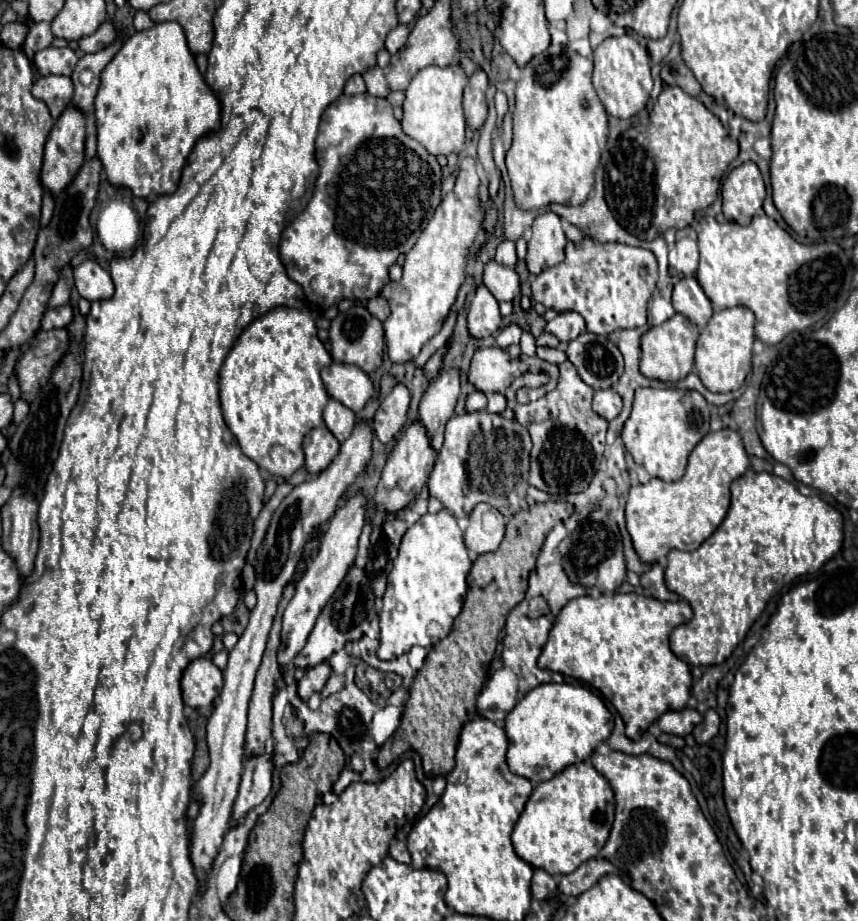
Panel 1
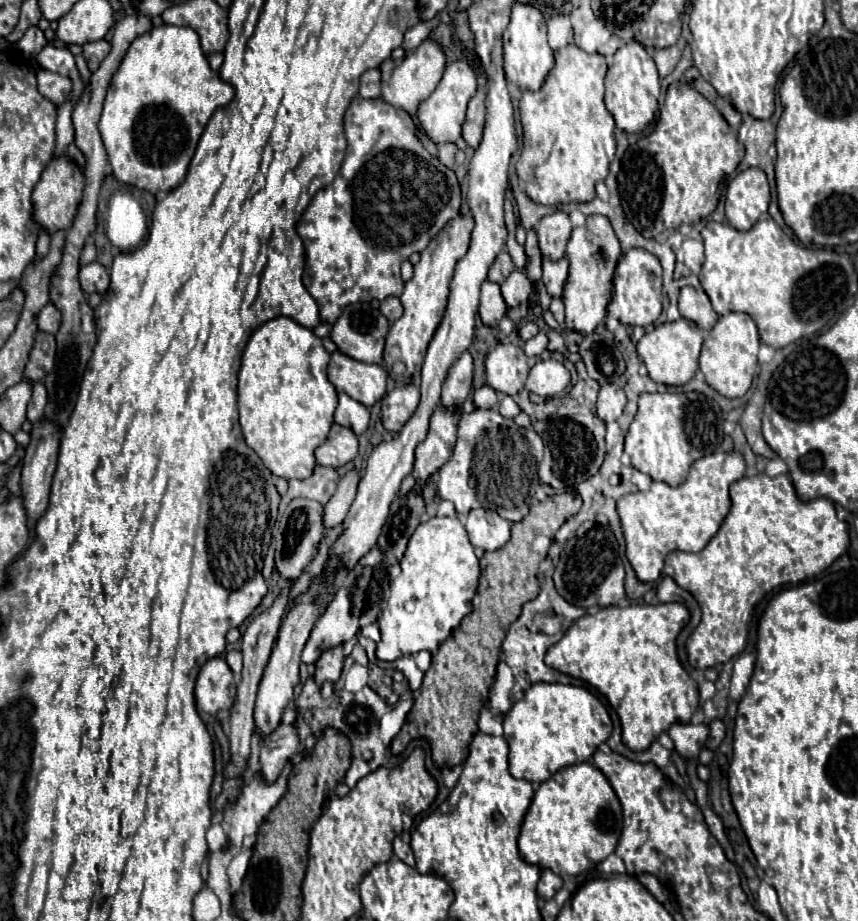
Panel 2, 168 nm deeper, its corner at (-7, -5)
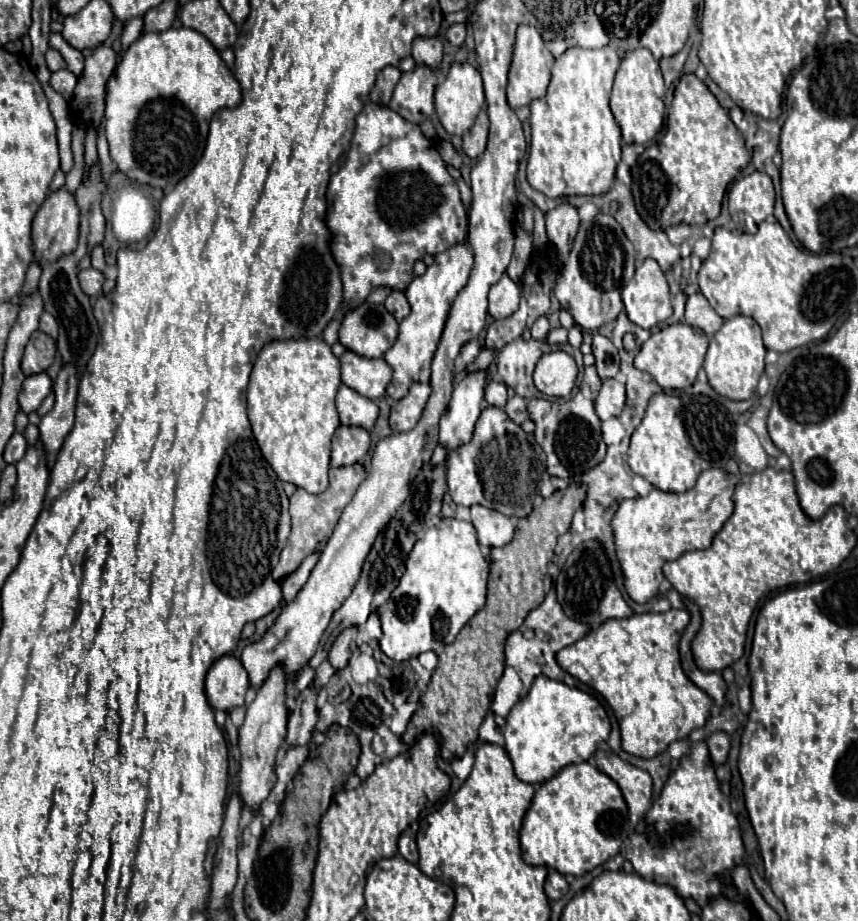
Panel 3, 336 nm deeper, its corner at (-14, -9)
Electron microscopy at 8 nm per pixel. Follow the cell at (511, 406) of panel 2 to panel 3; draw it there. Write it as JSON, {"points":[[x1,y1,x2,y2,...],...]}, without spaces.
{"points":[[510,396,506,402,504,412,510,416,510,420,514,420,516,424,522,424,524,420,528,420,528,412,526,412,526,400,520,396]]}

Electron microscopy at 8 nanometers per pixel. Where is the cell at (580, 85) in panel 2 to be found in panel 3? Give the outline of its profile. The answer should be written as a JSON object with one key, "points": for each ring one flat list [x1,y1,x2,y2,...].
{"points":[[606,46,606,48,602,48,602,50,568,48,560,58,556,58,556,64,554,64,554,68,552,68,550,88,548,88,546,96,536,99,532,104,530,104,530,128,532,128,532,140,530,140,528,149,530,151,528,154,526,173,527,180,530,182,530,186,532,186,534,190,542,192,542,194,544,194,544,196,548,196,548,198,578,196,578,194,580,194,580,196,600,196,600,194,606,194,606,192,610,190,612,180,615,180,616,182,616,174,618,174,620,166,624,168,624,172,628,170,628,174,630,174,630,178,632,178,629,160,633,161,634,165,635,160,637,160,638,156,645,150,645,146,637,144,637,151,633,151,632,154,625,154,623,150,623,143,621,141,622,137,620,126,616,124,616,120,614,120,614,116,612,116,612,112,610,112,610,104,608,104,608,100,610,100,610,90,612,90,612,82,614,82,614,74,616,74,616,70,618,70,618,64,620,64,620,56,618,56,618,52,616,52,614,48,610,48,610,46]]}

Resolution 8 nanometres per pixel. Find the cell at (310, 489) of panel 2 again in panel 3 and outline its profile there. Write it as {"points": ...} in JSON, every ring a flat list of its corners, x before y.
{"points":[[352,464,352,466,346,466,346,468,334,468,334,476,330,478,330,486,322,492,322,494,310,494,302,488,298,488,294,492,294,496,290,498,290,516,292,516,292,532,290,532,290,538,288,538,288,546,284,548,282,556,280,556,280,562,278,566,272,570,272,576,274,580,282,580,286,578,288,574,292,574,300,562,314,550,322,550,326,540,330,538,332,534,332,528,326,528,328,524,338,522,342,510,350,504,350,500,354,498,358,486,364,482,366,478,366,472,364,472,364,466,362,464]]}

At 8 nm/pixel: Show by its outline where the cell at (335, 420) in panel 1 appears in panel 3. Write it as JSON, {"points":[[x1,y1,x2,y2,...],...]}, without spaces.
{"points":[[340,384,338,388,336,408,340,414,340,424,344,426,360,426,364,430,370,430,378,418,376,402,360,396,346,384]]}

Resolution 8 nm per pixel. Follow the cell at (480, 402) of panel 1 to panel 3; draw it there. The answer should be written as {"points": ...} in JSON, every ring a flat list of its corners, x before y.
{"points":[[490,382,486,386,486,402,490,406,504,408,506,406,506,398,508,398,508,392,506,392,506,386,502,382]]}

